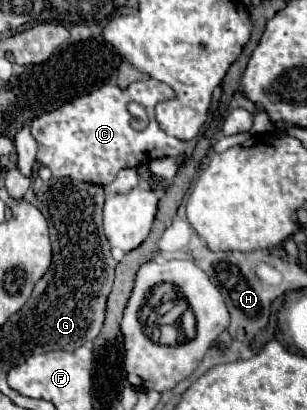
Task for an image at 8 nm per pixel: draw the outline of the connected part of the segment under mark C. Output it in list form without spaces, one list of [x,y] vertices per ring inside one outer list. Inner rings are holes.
[[[146,79],[132,83],[128,89],[116,85],[102,85],[88,95],[82,95],[70,103],[60,105],[54,111],[48,111],[30,121],[32,135],[38,143],[38,163],[48,167],[54,177],[70,177],[92,185],[108,185],[120,169],[138,167],[160,157],[178,155],[188,151],[188,143],[162,133],[156,127],[154,107],[160,101],[172,99],[174,91],[156,79]],[[136,101],[146,107],[150,123],[144,131],[134,131],[130,127],[130,113],[126,105]]]

